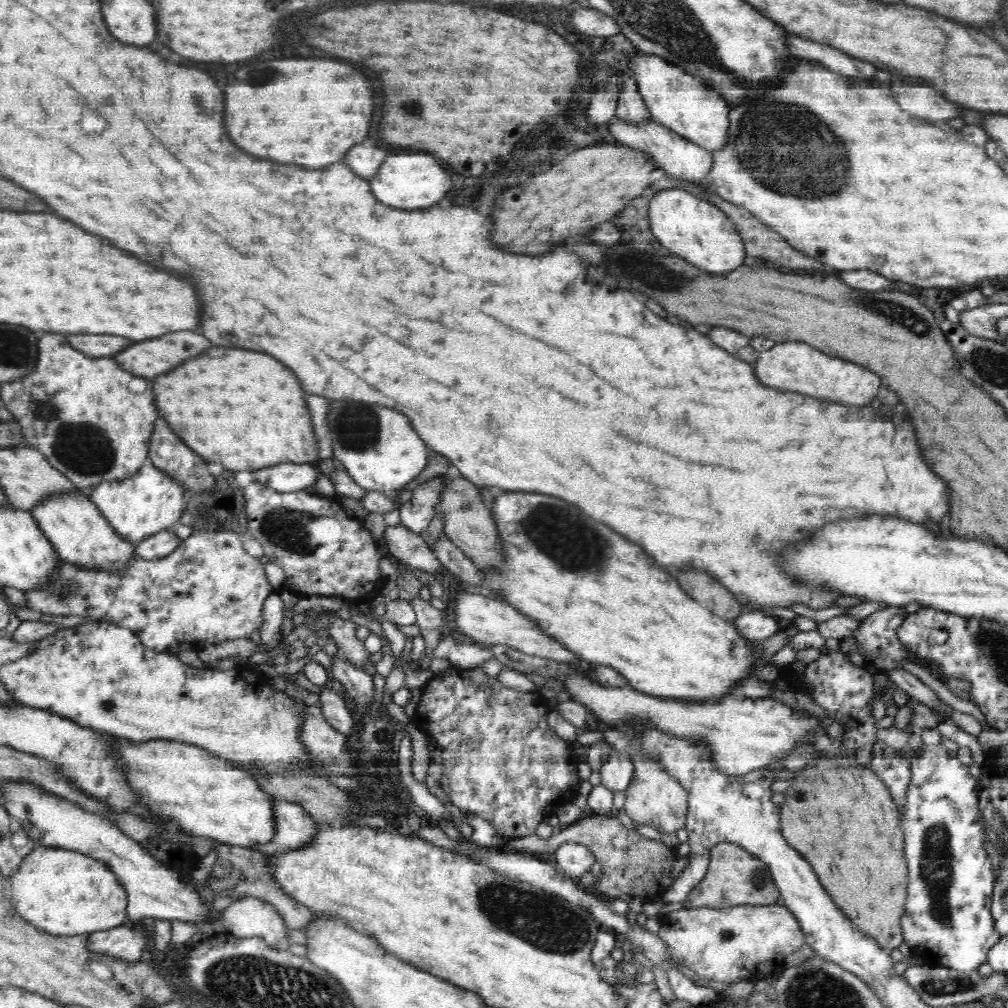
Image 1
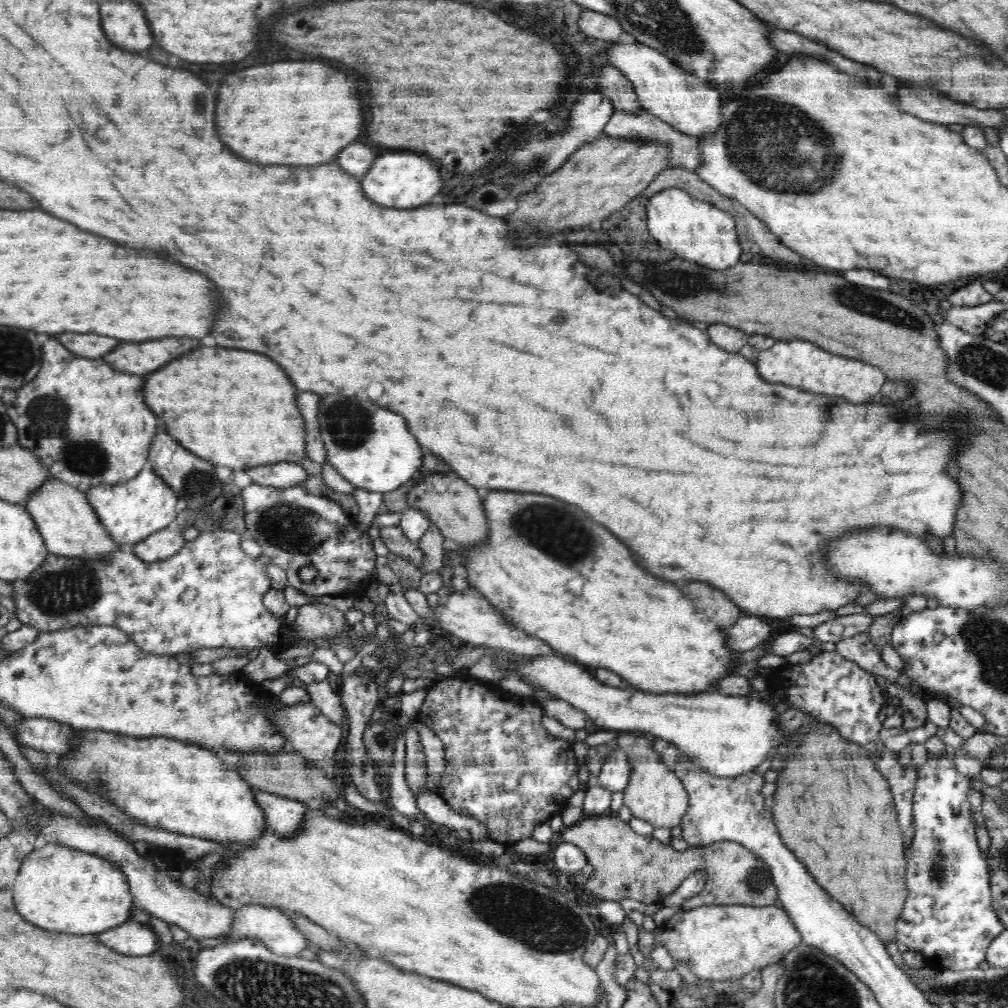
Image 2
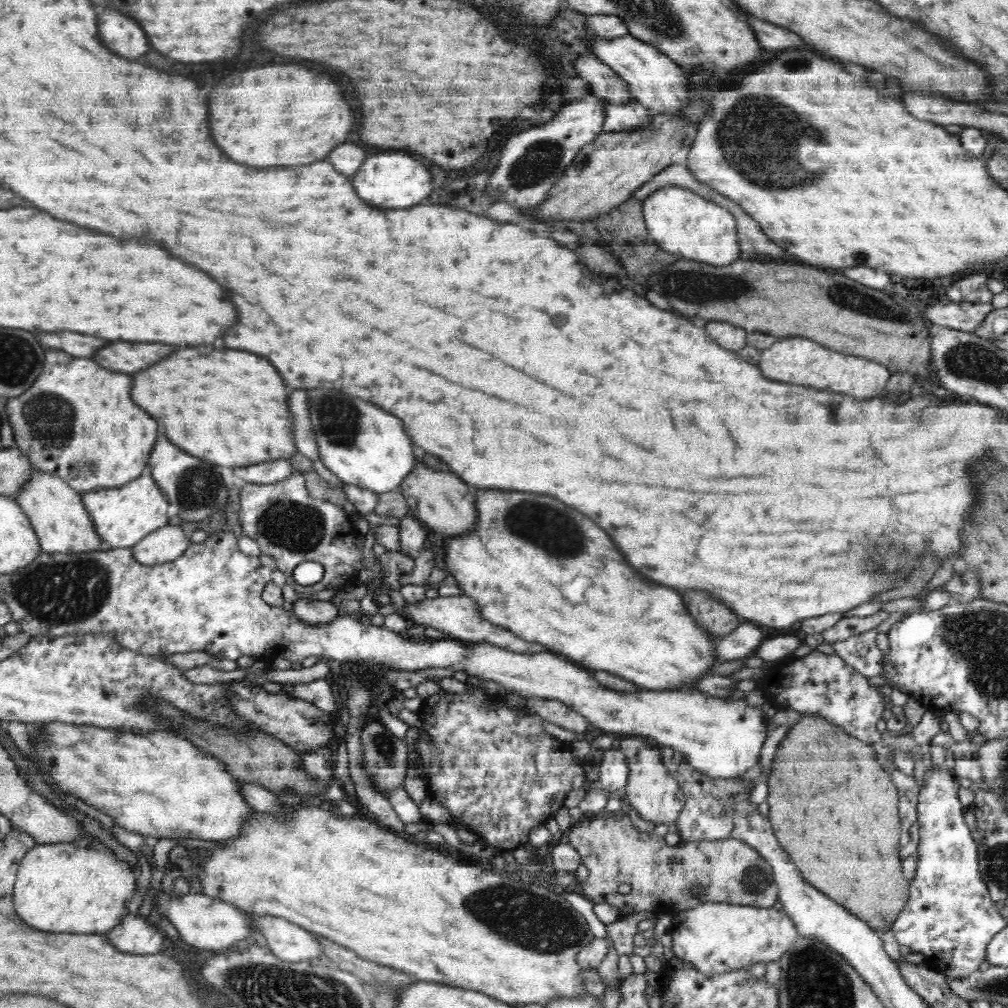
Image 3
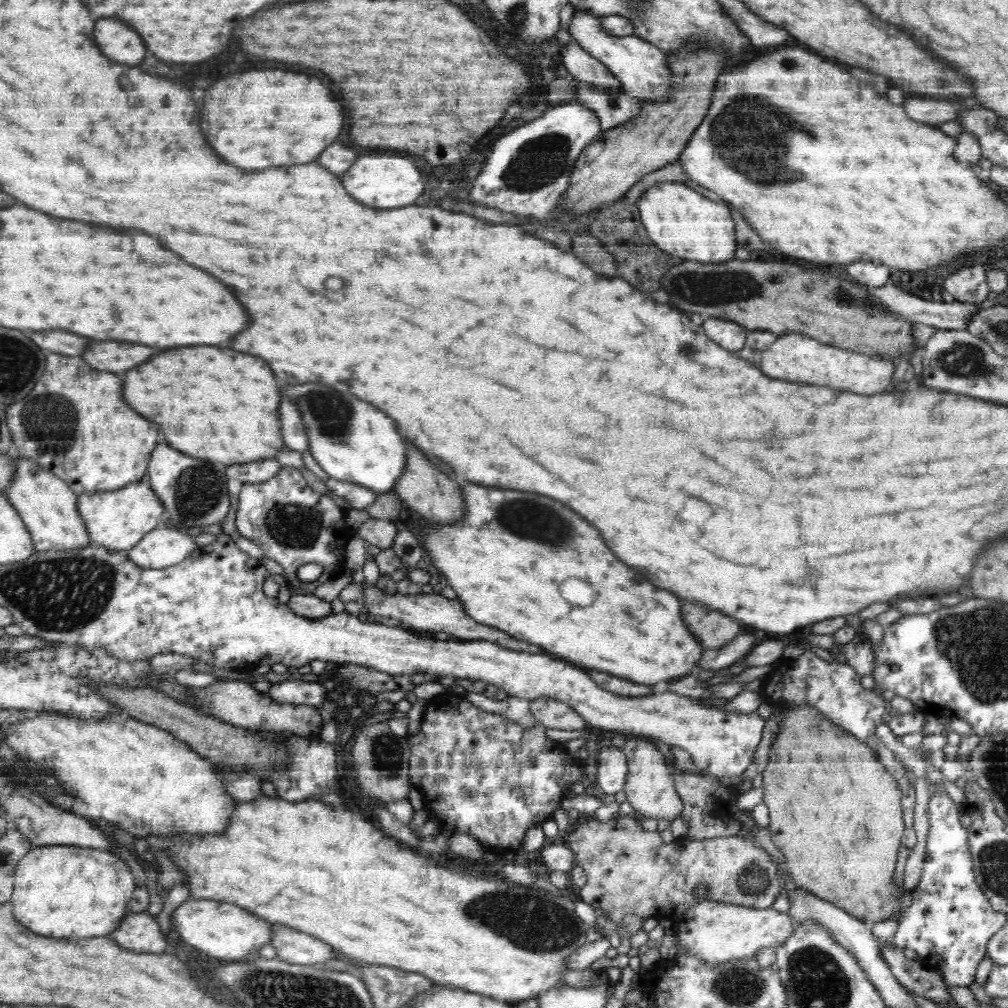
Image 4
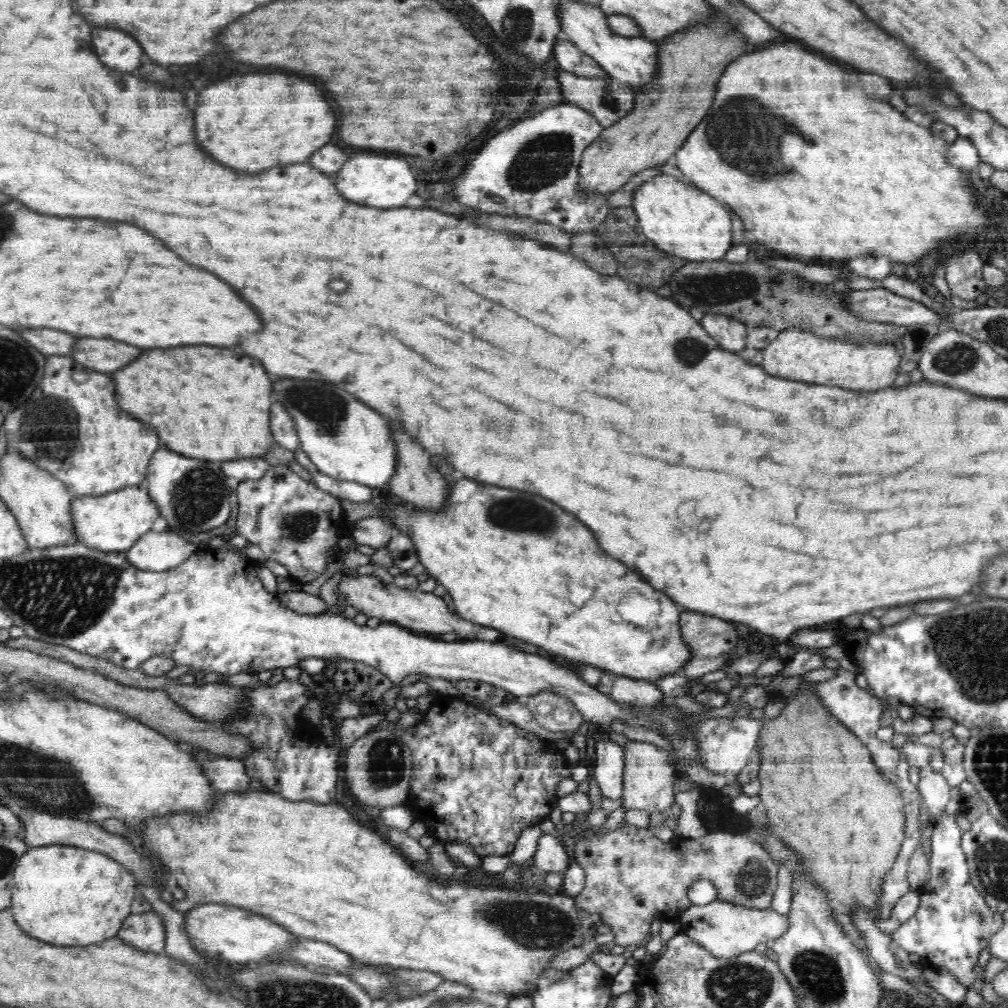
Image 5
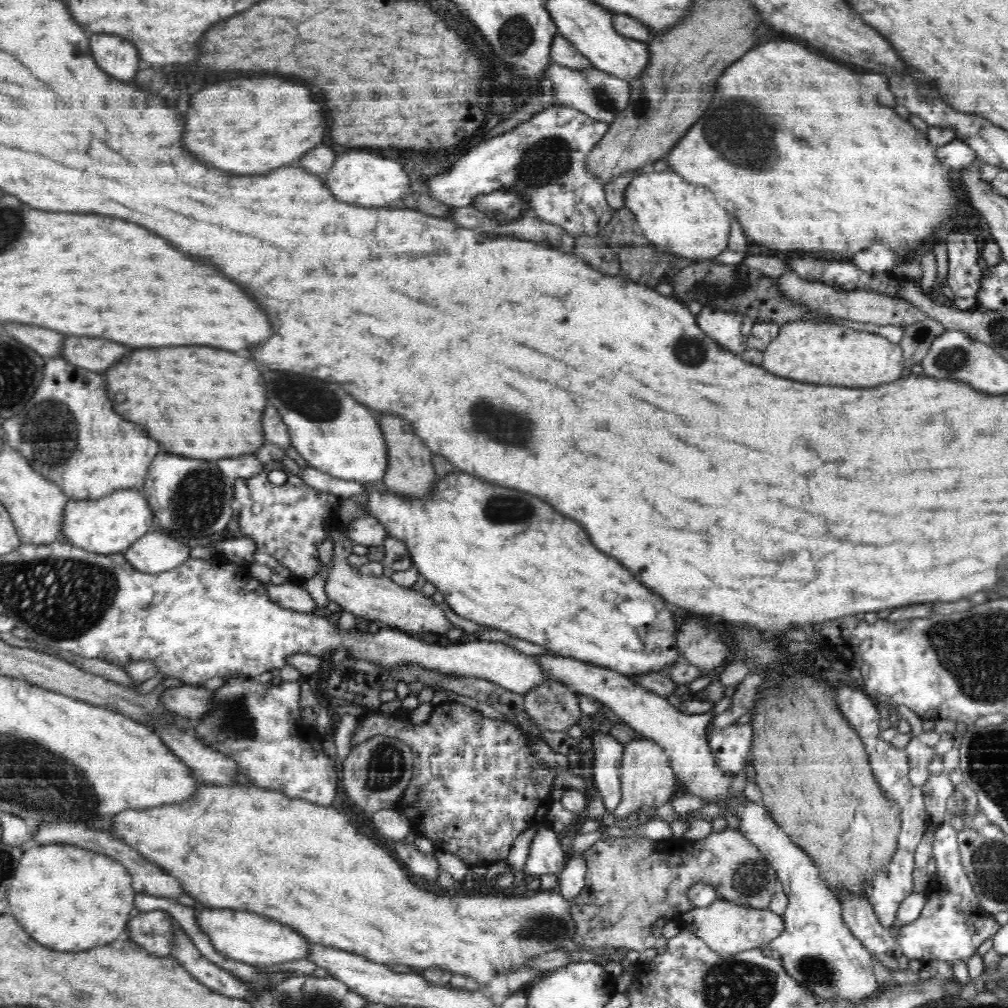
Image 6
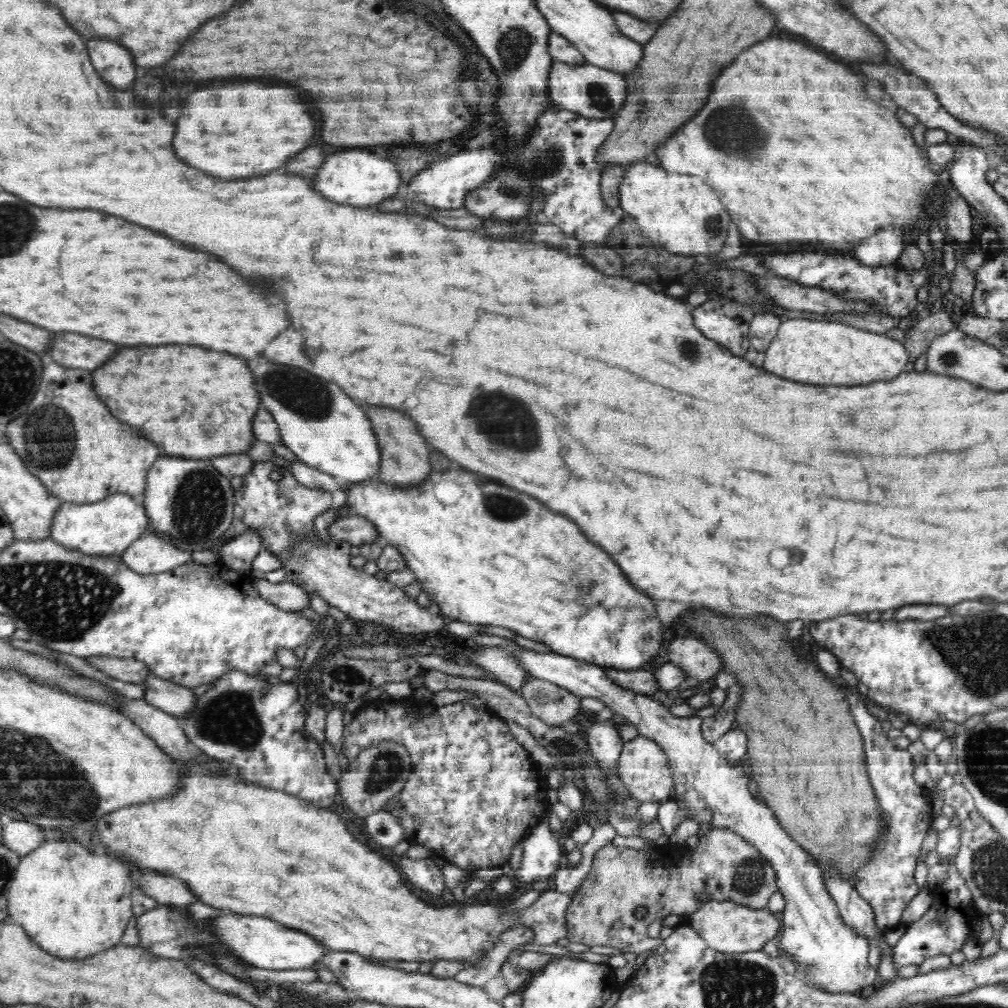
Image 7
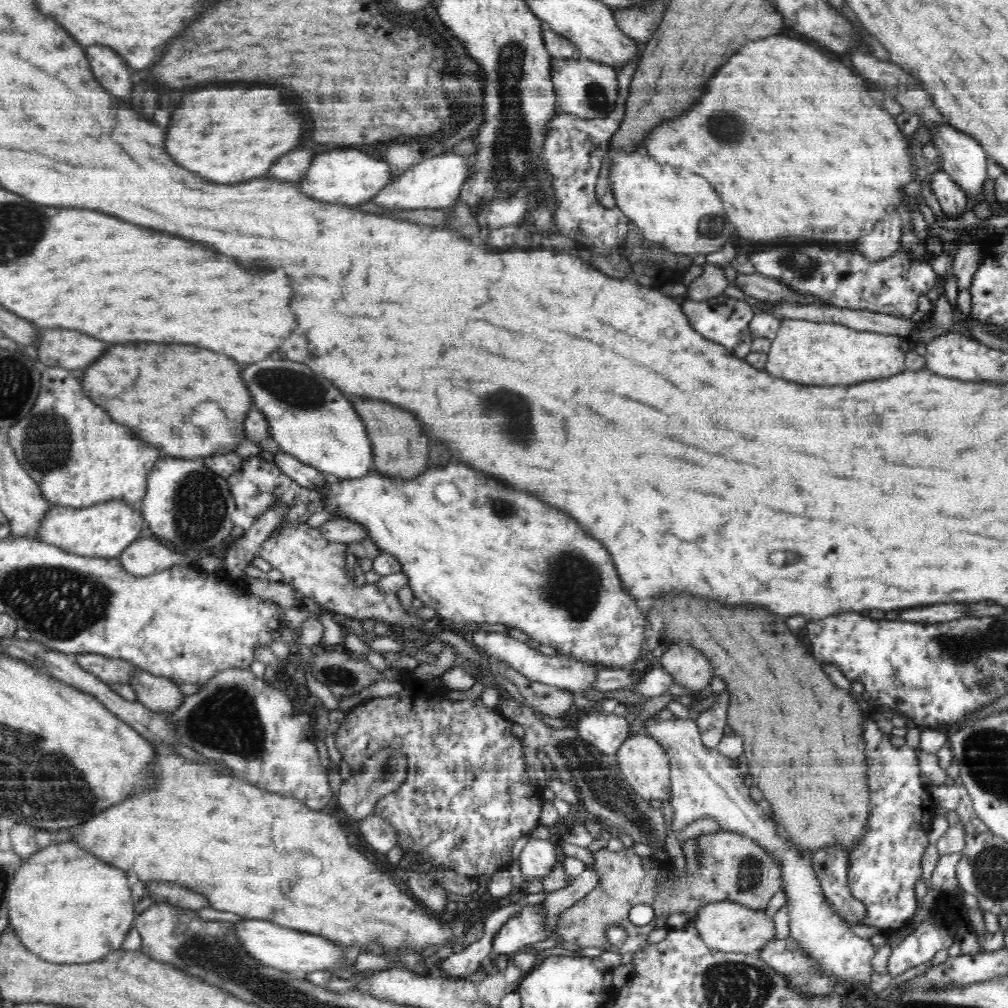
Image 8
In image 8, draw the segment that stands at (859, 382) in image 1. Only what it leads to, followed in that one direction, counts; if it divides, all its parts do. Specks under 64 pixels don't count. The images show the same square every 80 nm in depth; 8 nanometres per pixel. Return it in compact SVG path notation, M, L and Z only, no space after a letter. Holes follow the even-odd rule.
M783 319L767 352L766 370L804 384L852 384L888 378L904 372L904 358L913 349L907 339L877 332L857 331L843 324Z

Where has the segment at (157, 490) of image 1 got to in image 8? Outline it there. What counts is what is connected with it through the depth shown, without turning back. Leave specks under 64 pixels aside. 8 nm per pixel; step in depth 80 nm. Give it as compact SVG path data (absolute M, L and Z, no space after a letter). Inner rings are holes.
M120 497L84 508L52 506L41 524L38 535L34 538L47 541L58 548L76 553L78 556L114 558L136 539L142 532L143 515L134 505Z

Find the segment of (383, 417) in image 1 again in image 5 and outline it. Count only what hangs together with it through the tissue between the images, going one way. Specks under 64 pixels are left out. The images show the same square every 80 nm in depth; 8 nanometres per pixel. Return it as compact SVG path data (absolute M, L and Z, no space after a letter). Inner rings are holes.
M278 380L272 384L272 402L280 402L295 422L299 449L313 462L318 472L338 480L353 480L368 486L383 487L394 476L398 463L395 436L388 430L386 420L366 404L358 402L346 390L328 382L316 380Z

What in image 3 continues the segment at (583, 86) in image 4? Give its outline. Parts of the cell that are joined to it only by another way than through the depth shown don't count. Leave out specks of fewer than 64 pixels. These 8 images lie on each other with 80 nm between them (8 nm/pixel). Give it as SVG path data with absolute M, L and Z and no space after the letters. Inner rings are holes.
M605 99L605 103L607 111L604 115L604 132L636 131L651 127L652 112L636 100L628 104L611 104Z

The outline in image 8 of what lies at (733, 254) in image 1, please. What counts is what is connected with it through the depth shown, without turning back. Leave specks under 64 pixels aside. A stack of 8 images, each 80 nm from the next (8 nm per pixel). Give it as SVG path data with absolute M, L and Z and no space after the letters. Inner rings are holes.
M650 155L607 156L607 181L611 186L616 207L639 226L643 237L658 242L673 253L705 254L720 250L734 232L732 223L722 210L718 192L692 172L676 172L676 168L660 166Z

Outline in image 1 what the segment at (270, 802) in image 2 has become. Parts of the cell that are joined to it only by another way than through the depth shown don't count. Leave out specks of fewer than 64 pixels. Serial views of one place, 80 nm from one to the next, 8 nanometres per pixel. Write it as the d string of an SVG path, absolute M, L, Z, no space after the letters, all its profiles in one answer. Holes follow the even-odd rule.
M288 801L273 802L273 822L275 833L272 842L248 847L254 851L260 851L264 855L277 855L287 850L296 850L306 844L310 844L319 825L300 807L300 805Z

